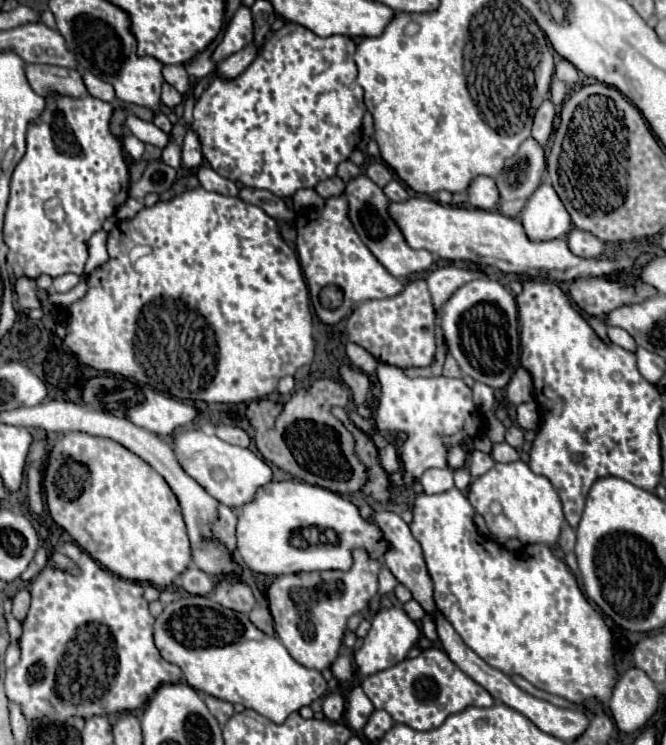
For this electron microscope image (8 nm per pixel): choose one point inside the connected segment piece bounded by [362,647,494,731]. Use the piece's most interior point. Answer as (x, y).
(421, 692)

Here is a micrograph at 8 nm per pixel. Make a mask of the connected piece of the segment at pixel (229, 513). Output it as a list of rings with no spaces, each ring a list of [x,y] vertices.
[[[220,505],[218,507],[218,521],[212,525],[214,537],[224,543],[230,551],[234,551],[236,545],[236,513],[230,507]]]

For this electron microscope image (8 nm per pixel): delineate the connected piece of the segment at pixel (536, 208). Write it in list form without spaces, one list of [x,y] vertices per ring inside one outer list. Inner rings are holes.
[[[540,185],[522,211],[522,225],[530,241],[560,239],[570,231],[570,215],[552,185]]]

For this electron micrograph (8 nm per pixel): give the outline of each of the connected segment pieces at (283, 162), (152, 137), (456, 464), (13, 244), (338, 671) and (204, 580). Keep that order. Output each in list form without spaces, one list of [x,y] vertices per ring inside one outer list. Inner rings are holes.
[[[286,23],[282,29],[274,31],[262,45],[262,51],[258,53],[258,57],[248,65],[248,69],[244,73],[240,73],[234,79],[220,79],[214,77],[214,81],[204,89],[204,93],[198,97],[196,105],[194,105],[194,121],[192,121],[192,131],[198,135],[200,147],[202,147],[202,155],[206,157],[206,161],[210,163],[210,167],[232,181],[240,181],[246,187],[256,187],[256,189],[266,189],[278,197],[292,197],[298,189],[304,187],[316,187],[320,181],[326,181],[330,177],[336,175],[336,169],[342,161],[346,161],[350,157],[350,153],[354,151],[354,147],[360,143],[362,139],[362,117],[364,117],[364,99],[362,99],[362,87],[356,83],[356,65],[354,65],[354,51],[356,45],[350,37],[346,35],[330,35],[330,37],[318,37],[316,33],[312,33],[310,29],[298,25],[298,23]]]
[[[128,115],[126,127],[142,143],[150,143],[150,145],[156,145],[160,149],[164,149],[168,145],[168,135],[164,131],[160,131],[152,121],[142,121],[136,115]]]
[[[452,447],[448,455],[448,465],[452,469],[460,469],[466,463],[466,451],[462,447]]]
[[[50,95],[44,113],[28,125],[26,133],[26,155],[14,169],[10,183],[10,199],[4,219],[4,241],[8,245],[8,263],[16,277],[36,279],[46,273],[50,277],[66,273],[84,273],[84,263],[88,259],[88,239],[102,229],[102,223],[116,213],[116,209],[128,199],[128,165],[122,155],[122,143],[110,133],[108,123],[114,107],[96,97],[64,97]],[[52,197],[62,199],[64,223],[56,223],[46,217],[44,203]]]
[[[340,655],[330,669],[332,669],[332,675],[334,675],[338,681],[348,681],[348,679],[354,675],[350,655]]]
[[[190,565],[182,573],[182,587],[192,595],[208,595],[214,589],[214,581],[210,575],[200,571],[196,565]]]

